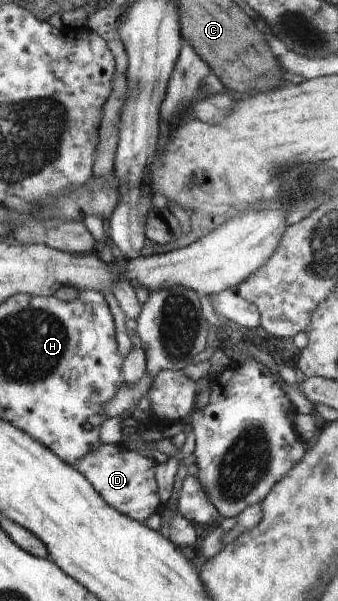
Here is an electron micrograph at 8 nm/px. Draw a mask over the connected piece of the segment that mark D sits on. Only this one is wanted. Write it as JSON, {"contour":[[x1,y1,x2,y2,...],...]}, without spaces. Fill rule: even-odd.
{"contour":[[102,444,98,450,90,452,82,458,74,467,92,484,92,487,105,499,108,505,117,509,130,519,145,523,150,515,161,509,158,497,158,485,154,478,157,463,143,455,139,455,136,450,126,449,120,445]]}

